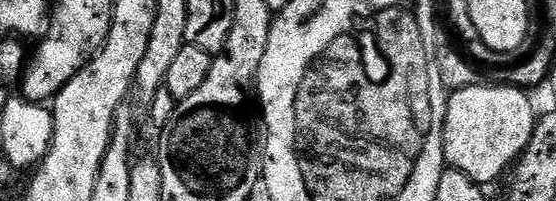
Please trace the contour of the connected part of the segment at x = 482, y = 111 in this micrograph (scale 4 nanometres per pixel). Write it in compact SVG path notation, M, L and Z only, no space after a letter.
M478 85L459 89L448 96L445 105L443 153L450 168L463 173L478 185L493 183L508 172L531 141L535 114L533 103L520 87Z

